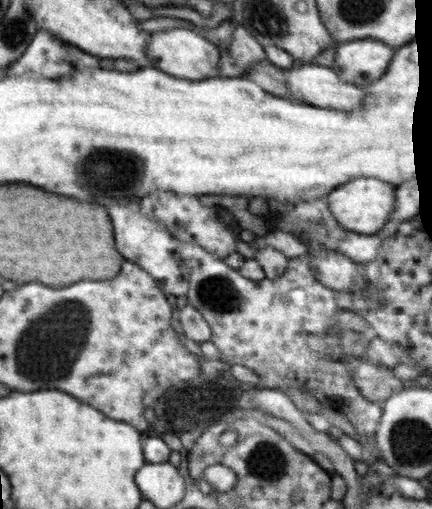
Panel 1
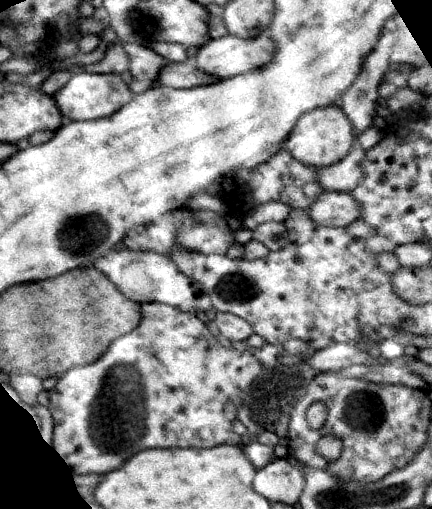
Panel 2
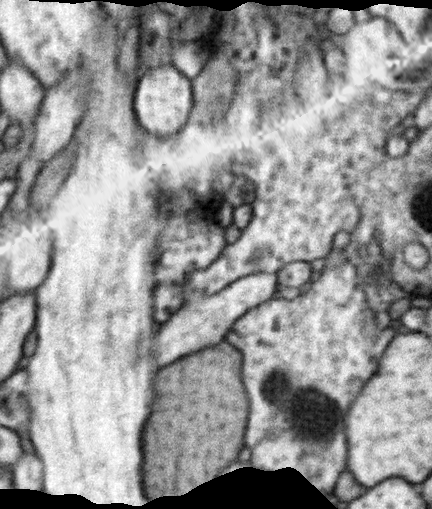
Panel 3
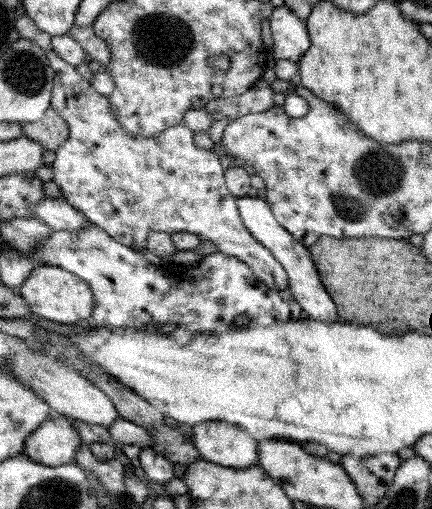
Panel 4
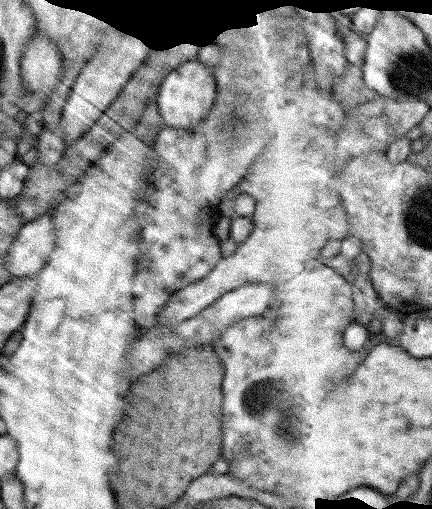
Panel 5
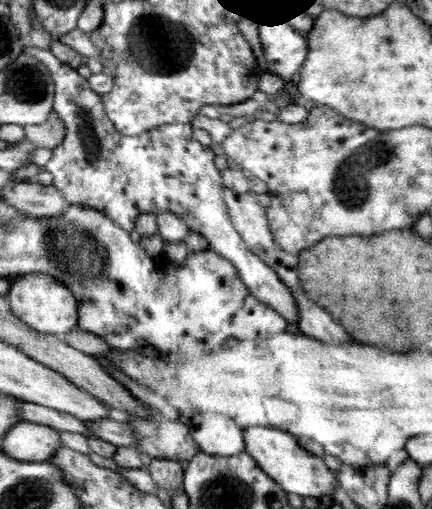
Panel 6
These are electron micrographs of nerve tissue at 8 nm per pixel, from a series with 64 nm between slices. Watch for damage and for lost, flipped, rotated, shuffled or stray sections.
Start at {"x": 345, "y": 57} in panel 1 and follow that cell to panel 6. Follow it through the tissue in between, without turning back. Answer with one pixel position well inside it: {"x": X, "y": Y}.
{"x": 28, "y": 441}

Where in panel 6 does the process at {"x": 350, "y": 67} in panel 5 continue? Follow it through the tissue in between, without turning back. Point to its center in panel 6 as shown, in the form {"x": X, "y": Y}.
{"x": 50, "y": 135}

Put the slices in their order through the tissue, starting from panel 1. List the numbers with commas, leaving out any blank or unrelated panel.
1, 2, 3, 4, 5, 6

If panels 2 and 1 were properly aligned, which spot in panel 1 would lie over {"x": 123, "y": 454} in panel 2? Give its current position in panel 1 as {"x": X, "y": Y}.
{"x": 37, "y": 383}

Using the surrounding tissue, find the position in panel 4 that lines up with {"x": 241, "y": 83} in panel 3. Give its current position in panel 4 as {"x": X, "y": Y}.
{"x": 38, "y": 217}

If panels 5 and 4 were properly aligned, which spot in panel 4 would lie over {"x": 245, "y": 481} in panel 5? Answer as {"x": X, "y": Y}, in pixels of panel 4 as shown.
{"x": 431, "y": 215}

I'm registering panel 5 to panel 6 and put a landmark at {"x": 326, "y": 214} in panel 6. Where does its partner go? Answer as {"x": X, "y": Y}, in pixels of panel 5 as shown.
{"x": 246, "y": 371}

